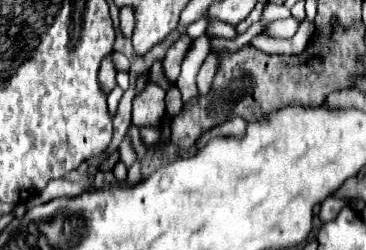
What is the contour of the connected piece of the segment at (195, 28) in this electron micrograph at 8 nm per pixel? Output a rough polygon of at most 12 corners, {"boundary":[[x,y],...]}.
{"boundary":[[209,18],[190,24],[186,31],[194,41],[205,34]]}

